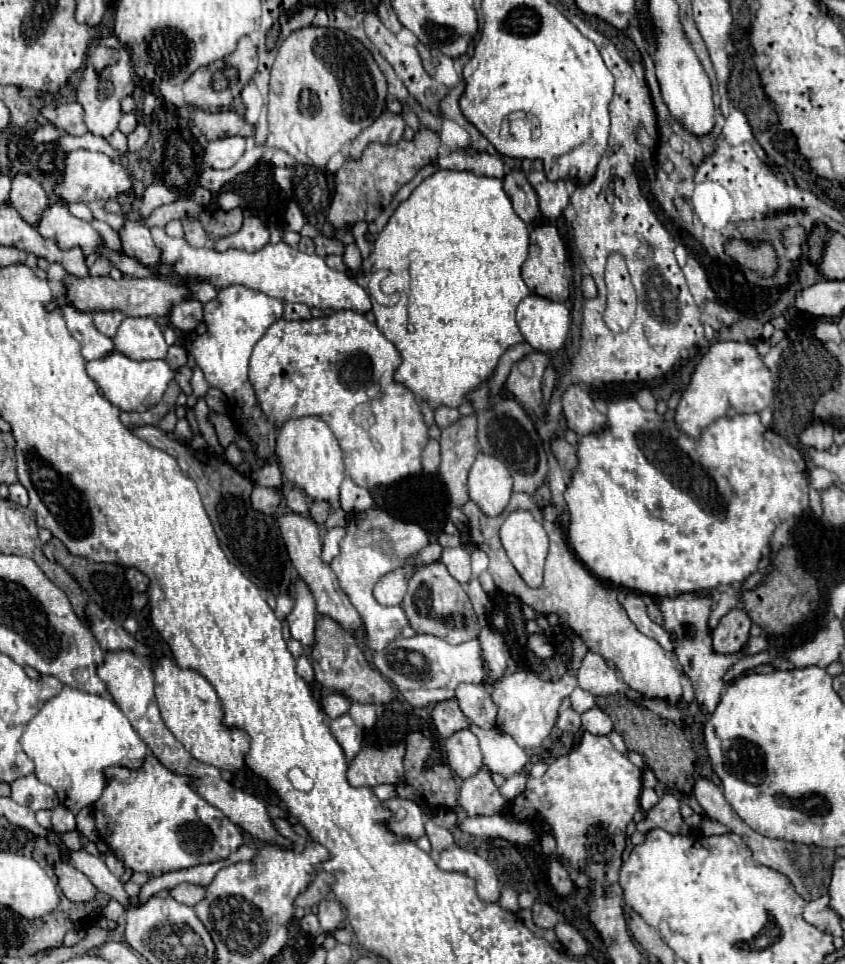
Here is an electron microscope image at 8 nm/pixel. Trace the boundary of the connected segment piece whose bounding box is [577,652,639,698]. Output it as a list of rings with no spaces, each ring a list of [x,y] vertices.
[[[587,652],[577,678],[579,678],[579,686],[583,690],[589,690],[595,696],[607,696],[607,694],[617,694],[617,692],[627,694],[629,698],[639,696],[635,690],[627,688],[627,684],[619,680],[617,672],[611,672],[605,660],[595,652]]]

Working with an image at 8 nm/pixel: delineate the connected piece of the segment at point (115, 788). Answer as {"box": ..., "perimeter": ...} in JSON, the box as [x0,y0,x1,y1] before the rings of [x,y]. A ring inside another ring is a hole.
{"box":[93,756,243,876],"perimeter":[[[147,756],[143,768],[135,772],[109,768],[107,776],[109,784],[101,800],[93,804],[93,818],[101,840],[125,868],[159,876],[227,858],[243,844],[241,828],[193,792],[187,776],[173,774],[157,758]]]}

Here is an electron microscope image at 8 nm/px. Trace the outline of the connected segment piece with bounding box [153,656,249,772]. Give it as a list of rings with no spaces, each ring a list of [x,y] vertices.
[[[161,656],[155,666],[155,696],[161,718],[171,734],[185,746],[185,750],[199,762],[217,766],[219,770],[237,772],[249,750],[249,736],[235,728],[221,724],[221,702],[213,686],[195,670],[181,670],[167,656]]]

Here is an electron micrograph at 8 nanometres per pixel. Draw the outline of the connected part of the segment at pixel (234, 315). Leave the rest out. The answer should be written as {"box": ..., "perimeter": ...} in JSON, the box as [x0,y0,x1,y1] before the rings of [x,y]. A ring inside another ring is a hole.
{"box":[189,286,285,458],"perimeter":[[[247,286],[223,288],[217,294],[217,298],[203,304],[203,310],[205,310],[203,320],[207,324],[207,332],[203,336],[199,336],[191,344],[191,350],[189,350],[191,356],[195,358],[197,366],[205,372],[207,384],[213,388],[219,388],[227,396],[227,400],[231,402],[229,404],[231,414],[237,420],[235,424],[249,438],[253,438],[257,442],[257,456],[261,456],[261,458],[269,458],[273,454],[277,430],[269,422],[265,412],[261,412],[261,406],[257,404],[257,396],[253,392],[253,386],[249,384],[249,356],[251,356],[257,340],[261,340],[261,336],[265,336],[265,332],[269,330],[269,324],[275,324],[277,320],[281,320],[283,306],[285,306],[283,300],[271,298],[263,292],[247,288]]]}

